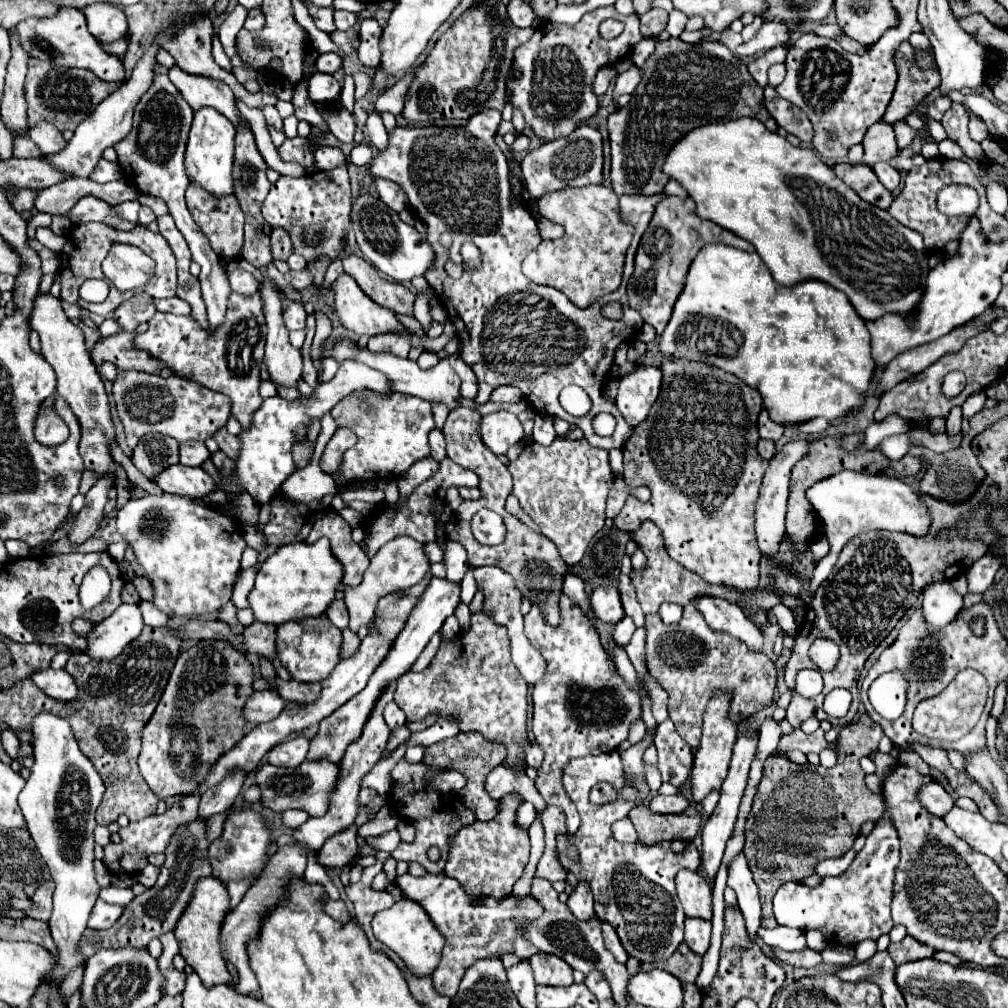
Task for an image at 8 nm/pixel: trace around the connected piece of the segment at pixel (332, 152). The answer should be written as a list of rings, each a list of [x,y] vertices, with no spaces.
[[[330,146],[318,148],[314,158],[316,158],[318,170],[332,170],[332,168],[338,168],[346,162],[346,156],[342,154],[342,150],[340,148],[330,148]]]

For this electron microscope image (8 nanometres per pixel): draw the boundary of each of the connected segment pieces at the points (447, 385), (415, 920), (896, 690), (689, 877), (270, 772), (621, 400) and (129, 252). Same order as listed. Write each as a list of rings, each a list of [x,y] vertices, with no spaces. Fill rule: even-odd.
[[[338,340],[334,344],[334,358],[338,362],[346,360],[346,358],[354,358],[358,362],[364,362],[368,364],[370,368],[376,368],[378,372],[384,372],[390,382],[392,382],[392,388],[396,392],[402,392],[402,394],[410,394],[410,396],[416,396],[416,398],[422,398],[426,402],[432,402],[432,404],[444,404],[448,410],[454,410],[458,408],[460,404],[460,378],[458,374],[452,370],[450,362],[444,358],[440,360],[434,368],[430,370],[422,370],[414,360],[408,360],[408,358],[398,358],[398,356],[390,356],[390,354],[372,354],[368,350],[358,350],[354,342],[350,340]]]
[[[406,898],[398,900],[392,908],[382,910],[374,916],[372,930],[374,930],[376,940],[382,942],[384,946],[388,946],[392,952],[396,952],[414,976],[418,976],[418,978],[430,976],[434,972],[434,968],[438,966],[444,940],[442,940],[442,936],[438,936],[438,930],[434,928],[434,924],[430,924],[430,918],[426,916],[426,912],[422,912],[422,908],[418,908],[418,904],[414,904]]]
[[[888,672],[876,678],[868,690],[872,708],[886,720],[902,716],[906,706],[906,680],[900,672]]]
[[[682,870],[676,876],[676,892],[688,918],[712,920],[712,888],[698,872]]]
[[[302,762],[298,768],[278,768],[264,764],[256,770],[254,784],[260,788],[262,806],[284,812],[284,810],[304,810],[308,816],[322,816],[326,812],[326,800],[330,796],[330,788],[334,786],[334,780],[338,776],[338,764],[324,762]]]
[[[636,366],[634,374],[628,374],[620,380],[616,406],[628,426],[638,426],[646,420],[648,410],[652,408],[662,382],[662,372],[656,366]]]
[[[114,244],[102,262],[104,276],[120,290],[142,288],[146,280],[150,280],[150,272],[154,268],[154,260],[146,256],[142,250],[126,244]]]

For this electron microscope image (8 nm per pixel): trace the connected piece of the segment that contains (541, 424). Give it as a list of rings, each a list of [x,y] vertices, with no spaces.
[[[536,416],[534,422],[534,442],[542,444],[542,446],[550,446],[556,438],[554,426],[552,426],[552,418],[550,416]]]

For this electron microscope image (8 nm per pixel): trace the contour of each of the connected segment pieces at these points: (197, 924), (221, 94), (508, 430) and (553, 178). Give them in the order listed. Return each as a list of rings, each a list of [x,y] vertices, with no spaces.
[[[206,878],[198,882],[198,888],[194,892],[194,900],[190,902],[190,908],[182,914],[182,920],[176,924],[176,936],[180,942],[180,954],[186,962],[218,962],[218,970],[214,968],[202,968],[202,984],[206,988],[214,988],[216,984],[230,984],[232,976],[226,970],[226,962],[220,950],[220,930],[224,924],[226,914],[230,912],[230,898],[226,892],[226,886],[218,878]]]
[[[178,66],[170,68],[168,76],[194,112],[208,106],[208,108],[222,112],[222,116],[226,116],[236,128],[242,122],[246,122],[246,118],[236,108],[236,98],[232,94],[232,90],[226,84],[222,84],[218,80],[204,78],[204,76],[200,76],[200,78],[190,76],[190,74],[182,72]]]
[[[496,412],[482,416],[480,438],[488,450],[492,450],[496,456],[502,456],[510,446],[524,438],[524,430],[514,414]]]
[[[580,124],[572,134],[546,142],[540,148],[528,152],[520,166],[524,168],[524,184],[530,200],[568,186],[602,184],[602,136],[592,126]]]

